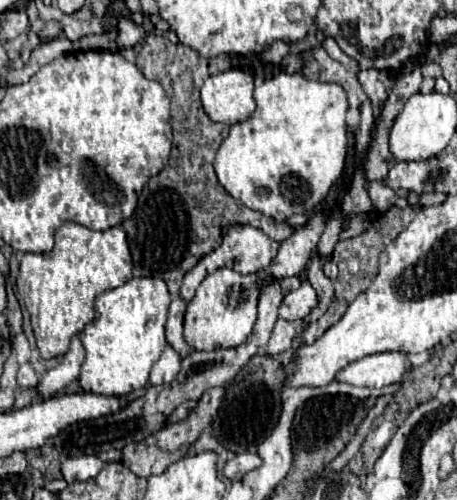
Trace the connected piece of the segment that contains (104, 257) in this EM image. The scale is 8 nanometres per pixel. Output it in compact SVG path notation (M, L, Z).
M67 221L55 231L55 247L51 253L25 253L17 277L17 291L23 291L23 303L31 315L41 357L53 359L65 355L71 337L95 319L97 295L129 281L131 271L133 261L121 225L107 231L93 231Z

